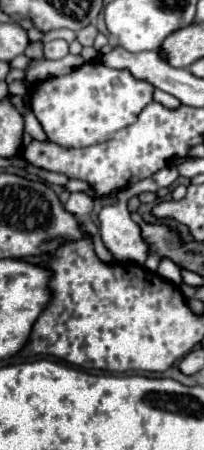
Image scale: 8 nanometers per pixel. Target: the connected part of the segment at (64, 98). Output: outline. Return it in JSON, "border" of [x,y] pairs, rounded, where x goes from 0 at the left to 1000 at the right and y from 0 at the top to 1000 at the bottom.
{"border":[[[412,140],[324,167],[167,184],[137,229],[245,313],[304,327],[431,327],[657,273],[676,251],[745,224],[745,202],[735,184],[657,176],[627,158],[569,158],[500,140]]]}

